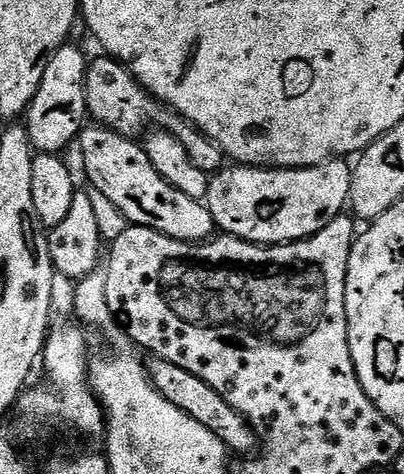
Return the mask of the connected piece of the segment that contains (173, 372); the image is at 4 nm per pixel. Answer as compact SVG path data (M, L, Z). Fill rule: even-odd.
M151 357L149 361L146 367L150 383L156 388L156 392L160 392L160 396L164 396L164 400L168 400L173 406L180 408L180 412L188 412L188 416L192 416L192 420L204 424L204 428L208 428L208 432L220 436L220 440L231 455L250 456L255 453L256 435L250 422L244 420L244 416L240 416L240 412L236 412L236 408L232 408L232 404L228 404L228 400L224 400L224 396L220 396L220 392L216 392L216 388L204 384L204 380L200 380L200 376L192 376L192 372L187 372L176 364L168 364L168 360Z

